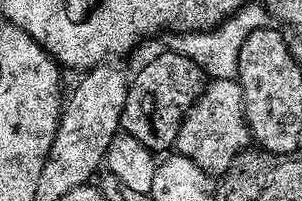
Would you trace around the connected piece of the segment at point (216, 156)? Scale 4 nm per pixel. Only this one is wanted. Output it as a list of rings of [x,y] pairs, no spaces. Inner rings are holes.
[[[236,78],[213,79],[209,84],[196,96],[194,107],[184,112],[175,131],[175,151],[195,160],[210,177],[221,177],[239,152],[250,146],[251,136],[245,121],[245,98]]]

